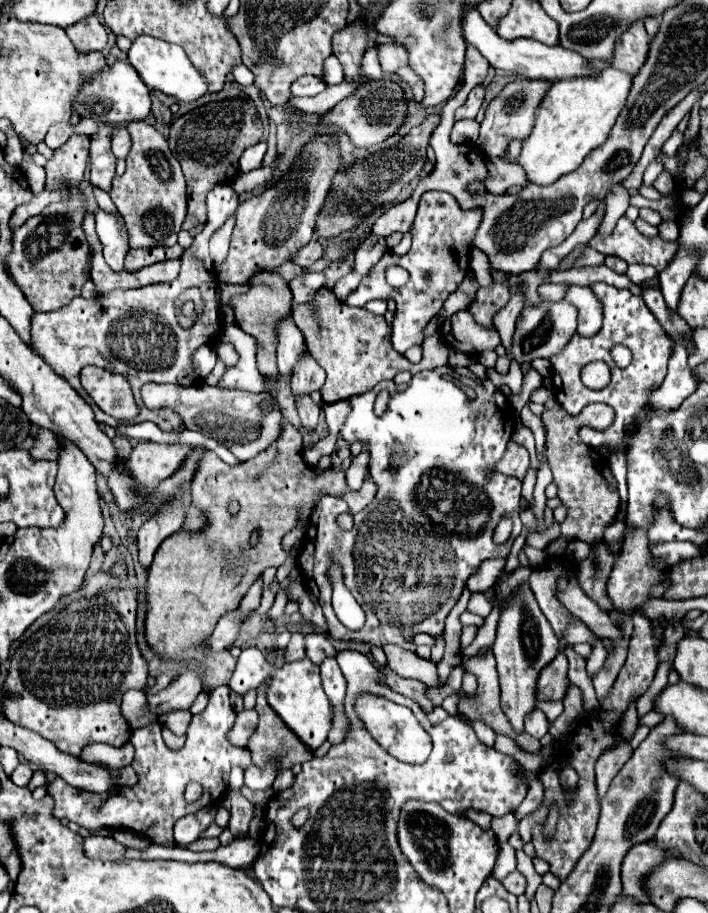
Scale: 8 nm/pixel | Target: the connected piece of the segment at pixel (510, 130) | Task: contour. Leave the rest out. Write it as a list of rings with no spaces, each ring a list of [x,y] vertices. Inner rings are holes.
[[[517,78],[509,82],[495,100],[491,100],[485,108],[485,120],[481,122],[481,132],[477,138],[477,146],[487,154],[487,156],[501,156],[505,144],[513,138],[527,138],[529,132],[533,130],[537,110],[543,102],[543,96],[551,88],[549,80],[527,80],[527,78]]]

